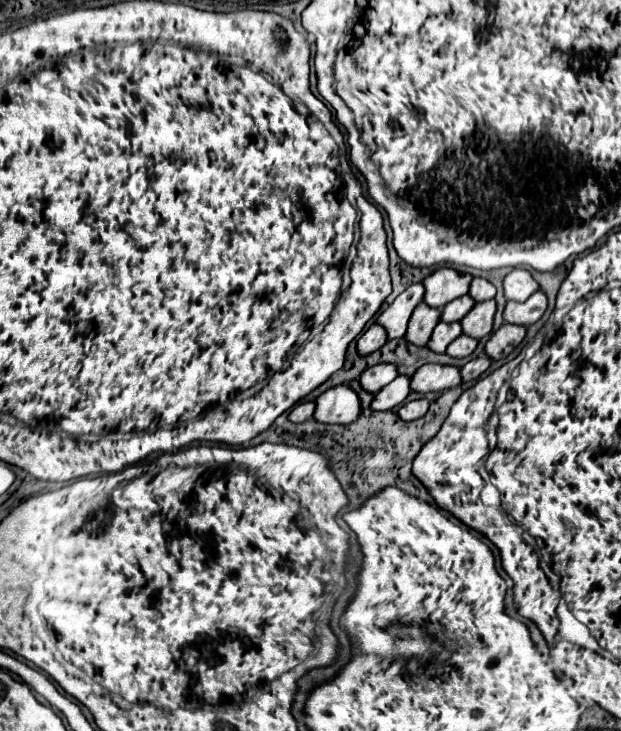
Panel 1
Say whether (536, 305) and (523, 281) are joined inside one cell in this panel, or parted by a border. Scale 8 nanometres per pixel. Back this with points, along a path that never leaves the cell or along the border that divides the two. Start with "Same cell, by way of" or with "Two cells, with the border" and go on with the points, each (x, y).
Two cells, with the border (508, 300), (524, 302), (530, 298), (530, 295), (533, 295), (534, 293), (536, 293), (536, 291), (541, 290)

